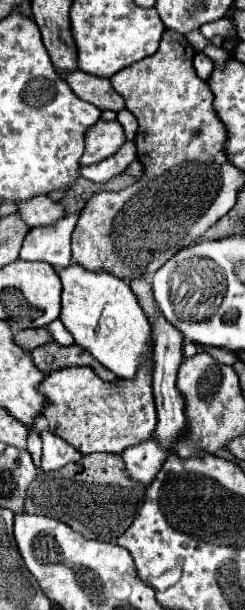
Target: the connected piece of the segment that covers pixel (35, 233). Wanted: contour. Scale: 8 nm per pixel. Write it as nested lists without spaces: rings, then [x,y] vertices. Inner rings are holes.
[[[67,214],[55,224],[43,228],[31,228],[23,240],[19,258],[49,262],[55,268],[67,268],[71,264],[71,232],[79,214]]]

